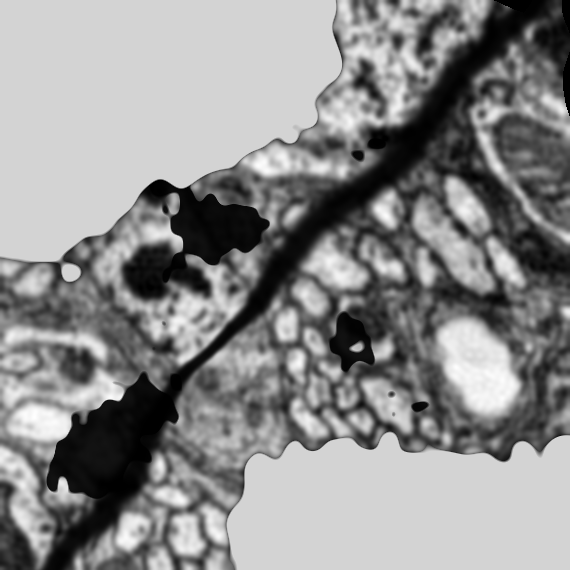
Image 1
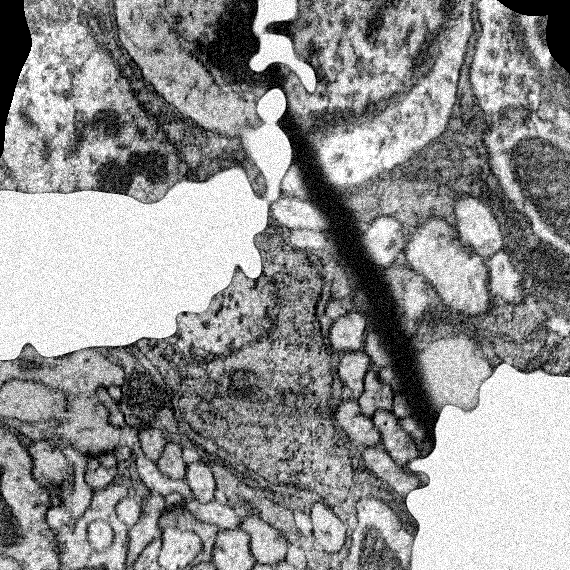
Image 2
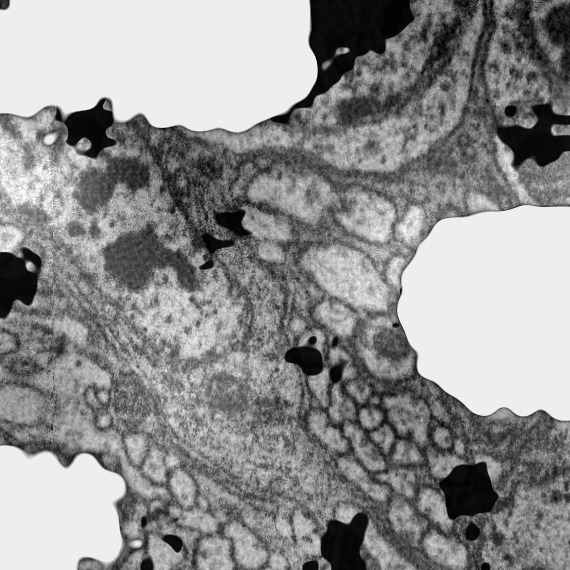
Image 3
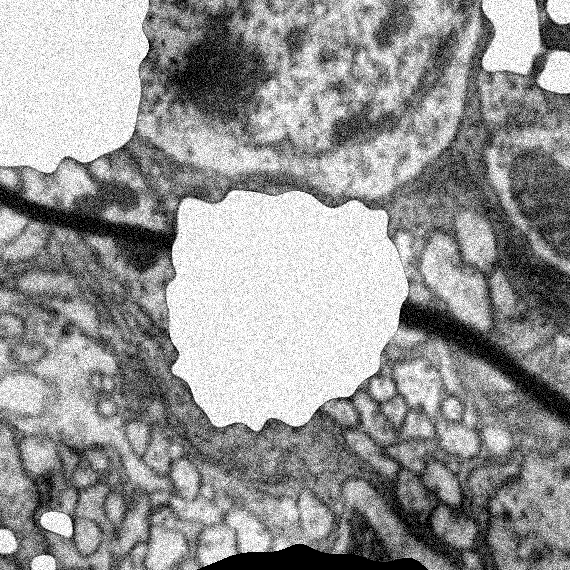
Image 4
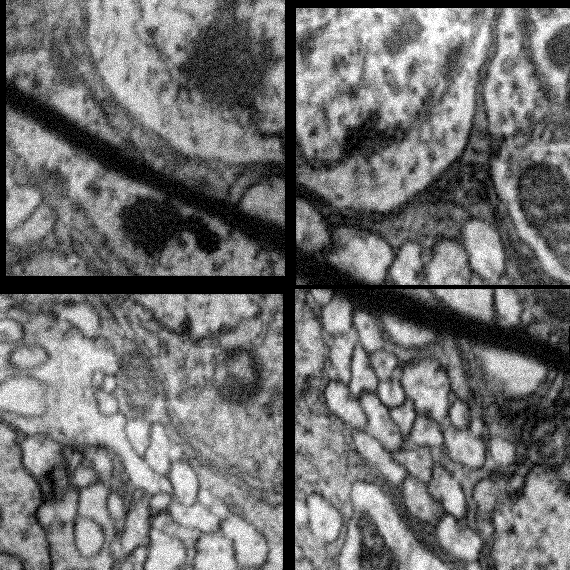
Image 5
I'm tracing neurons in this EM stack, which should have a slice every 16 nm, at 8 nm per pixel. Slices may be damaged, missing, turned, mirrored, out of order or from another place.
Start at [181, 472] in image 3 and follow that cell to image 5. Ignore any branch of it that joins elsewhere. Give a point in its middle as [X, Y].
[185, 483]

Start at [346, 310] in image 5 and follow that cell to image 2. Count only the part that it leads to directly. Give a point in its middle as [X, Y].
[348, 332]

